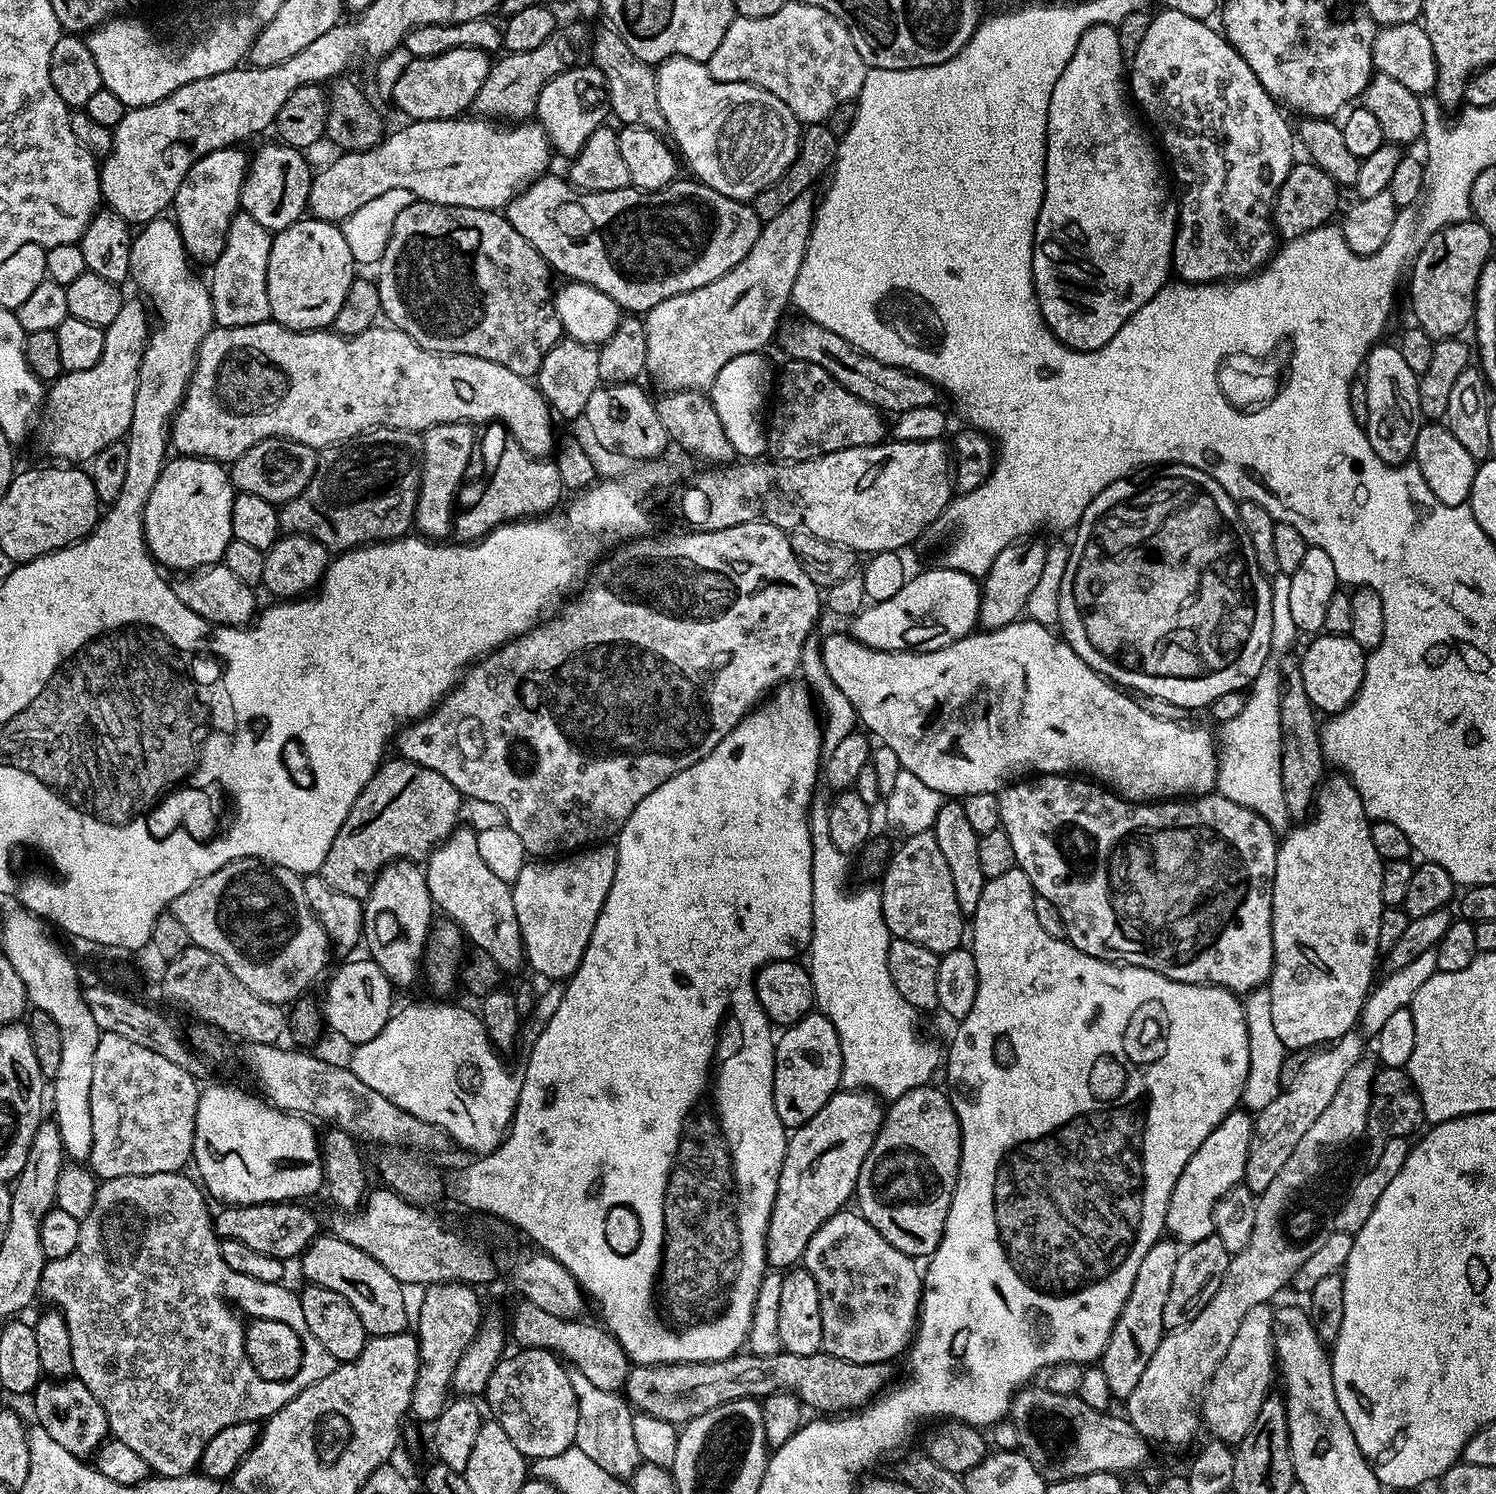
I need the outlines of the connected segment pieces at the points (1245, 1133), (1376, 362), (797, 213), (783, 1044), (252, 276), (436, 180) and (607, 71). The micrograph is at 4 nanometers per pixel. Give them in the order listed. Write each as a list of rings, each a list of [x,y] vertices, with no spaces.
[[[1237,1110],[1226,1114],[1226,1118],[1214,1126],[1210,1138],[1206,1138],[1206,1142],[1194,1150],[1190,1162],[1186,1162],[1186,1170],[1182,1170],[1178,1182],[1174,1182],[1170,1206],[1166,1206],[1164,1226],[1171,1239],[1187,1246],[1202,1242],[1202,1238],[1215,1233],[1214,1206],[1244,1179],[1253,1123],[1253,1117],[1247,1111]]]
[[[1380,342],[1368,353],[1362,364],[1362,376],[1366,386],[1368,422],[1366,431],[1374,454],[1387,464],[1403,464],[1413,459],[1416,439],[1422,423],[1418,406],[1418,374],[1406,366],[1399,347],[1392,348]]]
[[[811,191],[798,194],[798,198],[794,198],[794,202],[790,202],[790,206],[778,214],[778,218],[763,221],[758,242],[750,246],[750,254],[746,254],[738,266],[722,274],[722,278],[706,286],[698,286],[698,290],[666,298],[666,302],[658,302],[658,306],[651,308],[643,317],[646,330],[646,372],[649,377],[652,375],[656,379],[661,393],[711,389],[714,378],[718,378],[718,370],[722,370],[726,362],[742,354],[767,349],[771,340],[773,343],[785,319],[784,311],[790,308],[794,282],[798,278],[798,270],[814,231],[812,195]]]
[[[818,1010],[803,1016],[796,1024],[787,1025],[775,1041],[774,1110],[785,1129],[800,1128],[841,1087],[844,1078],[844,1048],[838,1042],[838,1030]]]
[[[243,210],[237,212],[236,217],[230,222],[230,230],[226,230],[226,246],[222,246],[222,254],[218,254],[218,262],[211,265],[212,280],[210,279],[208,284],[208,293],[212,296],[212,318],[219,327],[254,326],[267,324],[272,320],[268,293],[268,263],[272,237],[273,233],[267,232],[260,223],[254,222],[254,218],[250,218],[250,214],[246,214]]]
[[[453,118],[451,120],[413,120],[405,123],[405,128],[400,128],[397,132],[389,131],[385,135],[384,141],[378,146],[374,146],[365,152],[340,152],[337,160],[332,160],[324,169],[317,171],[312,177],[310,186],[310,198],[308,199],[308,212],[317,220],[330,220],[333,222],[343,222],[347,216],[354,214],[358,206],[366,206],[373,198],[378,198],[378,194],[386,194],[386,190],[410,190],[410,194],[416,200],[424,200],[427,204],[441,204],[442,206],[466,206],[467,208],[490,208],[493,210],[507,209],[508,203],[524,191],[532,181],[539,176],[545,175],[549,171],[548,163],[554,157],[554,149],[548,142],[548,136],[544,132],[544,127],[538,122],[496,122],[487,118]]]
[[[611,30],[596,32],[590,49],[591,63],[598,69],[608,83],[608,106],[613,117],[624,120],[625,125],[637,124],[658,133],[665,131],[666,125],[662,106],[658,106],[658,86],[656,85],[656,68],[642,62],[619,34]]]

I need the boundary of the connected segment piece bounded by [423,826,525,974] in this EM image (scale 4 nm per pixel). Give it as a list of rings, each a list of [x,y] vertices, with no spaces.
[[[458,826],[446,840],[432,850],[423,865],[427,889],[430,890],[433,905],[448,915],[445,917],[456,924],[465,939],[473,947],[485,950],[498,964],[502,973],[509,974],[518,971],[525,963],[524,943],[521,940],[521,931],[515,913],[511,883],[499,878],[498,874],[494,874],[494,870],[490,870],[490,866],[486,866],[482,854],[478,851],[476,833],[477,829],[471,826]]]

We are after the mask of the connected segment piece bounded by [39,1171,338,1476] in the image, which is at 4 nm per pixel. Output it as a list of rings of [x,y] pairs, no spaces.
[[[183,1171],[163,1172],[103,1181],[97,1187],[90,1212],[80,1221],[78,1246],[66,1254],[66,1258],[48,1260],[40,1279],[39,1295],[45,1296],[52,1303],[49,1305],[64,1315],[70,1330],[70,1346],[74,1346],[75,1379],[82,1381],[86,1390],[98,1398],[102,1410],[106,1410],[109,1433],[115,1439],[126,1442],[130,1450],[144,1458],[156,1476],[186,1476],[195,1473],[202,1458],[202,1450],[206,1450],[206,1442],[210,1442],[218,1430],[226,1430],[226,1426],[247,1420],[260,1422],[274,1415],[278,1409],[286,1406],[286,1402],[306,1390],[306,1386],[326,1378],[326,1374],[336,1369],[338,1363],[333,1356],[326,1354],[318,1338],[310,1334],[310,1326],[306,1326],[306,1317],[302,1314],[300,1297],[295,1291],[284,1288],[283,1283],[258,1282],[258,1278],[238,1274],[238,1270],[230,1270],[230,1266],[226,1266],[226,1258],[222,1258],[220,1249],[221,1239],[216,1235],[214,1227],[213,1213],[208,1213],[209,1201],[205,1189],[193,1177],[192,1181],[184,1175],[188,1174]]]

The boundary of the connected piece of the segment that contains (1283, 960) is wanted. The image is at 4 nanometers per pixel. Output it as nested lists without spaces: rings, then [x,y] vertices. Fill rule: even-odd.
[[[1343,774],[1329,775],[1326,782],[1321,783],[1316,794],[1314,813],[1316,817],[1300,824],[1288,837],[1279,841],[1274,866],[1274,882],[1272,883],[1272,941],[1274,942],[1274,958],[1272,959],[1272,977],[1266,985],[1270,992],[1271,1019],[1274,1021],[1275,1033],[1288,1050],[1294,1048],[1316,1048],[1327,1046],[1357,1027],[1364,999],[1374,987],[1372,971],[1378,968],[1378,922],[1382,918],[1382,910],[1386,907],[1382,902],[1382,874],[1385,861],[1380,859],[1378,850],[1374,850],[1372,824],[1368,819],[1362,798],[1356,785]]]

